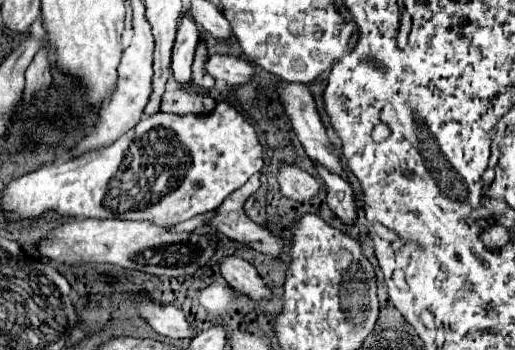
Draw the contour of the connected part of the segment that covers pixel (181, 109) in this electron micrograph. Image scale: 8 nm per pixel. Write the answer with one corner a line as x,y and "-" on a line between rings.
172,89
162,97
162,111
174,115
210,115
216,109
216,101
202,91

